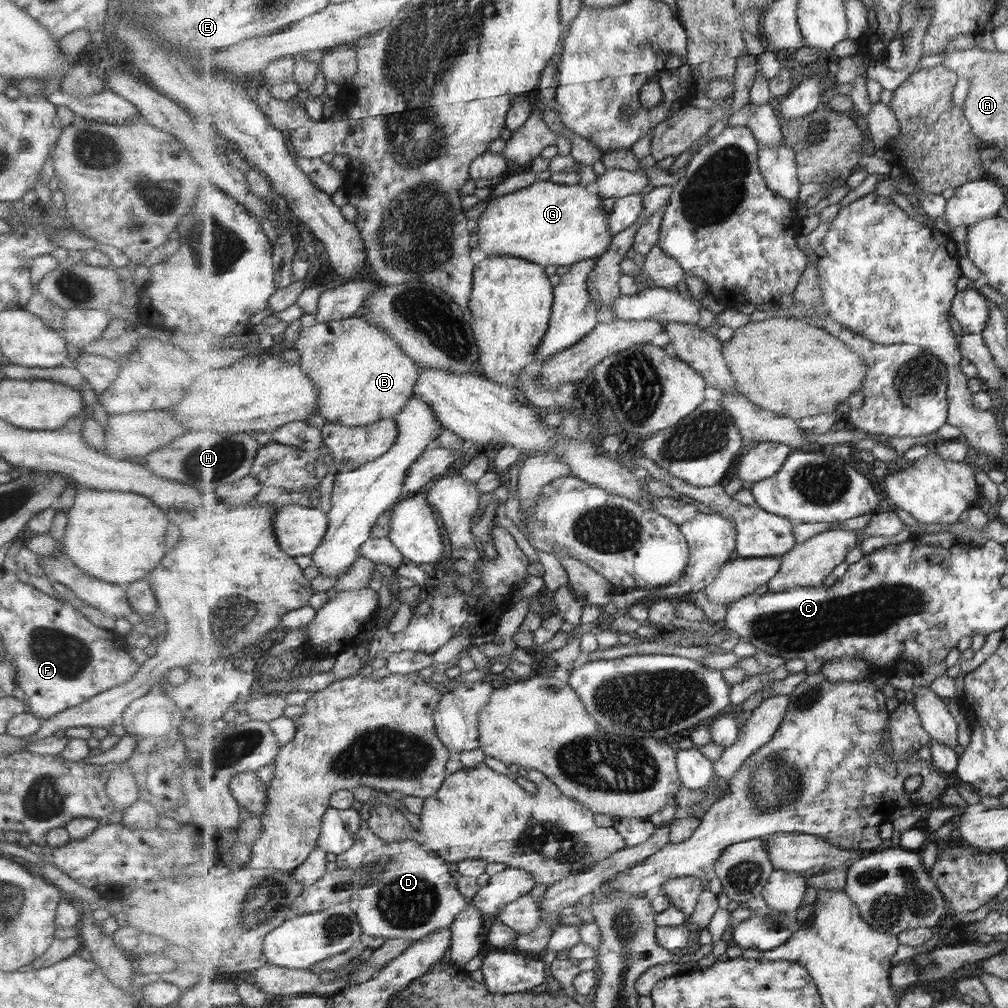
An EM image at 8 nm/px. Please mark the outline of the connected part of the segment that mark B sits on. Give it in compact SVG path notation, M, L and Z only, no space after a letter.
M359 316L323 321L303 328L292 348L300 354L300 369L314 380L319 389L320 401L316 410L316 421L321 425L338 422L345 426L365 426L383 419L395 419L415 396L414 386L419 375L422 375L422 366L405 354L396 338Z

